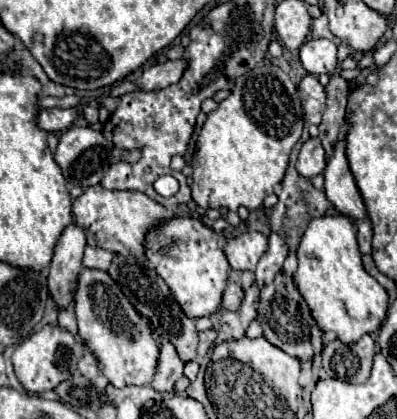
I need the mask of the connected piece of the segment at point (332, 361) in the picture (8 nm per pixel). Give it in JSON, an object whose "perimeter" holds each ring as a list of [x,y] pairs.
{"perimeter":[[[364,336],[354,344],[334,340],[326,344],[322,350],[322,368],[332,378],[350,384],[362,384],[370,376],[374,354],[376,354],[376,342],[370,336]]]}

